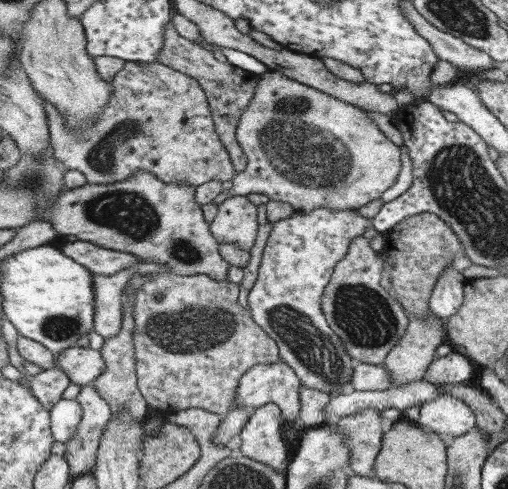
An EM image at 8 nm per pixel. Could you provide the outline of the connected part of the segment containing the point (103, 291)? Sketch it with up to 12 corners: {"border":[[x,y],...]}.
{"border":[[142,262],[102,276],[92,274],[93,330],[115,336],[132,275],[169,272]]}

